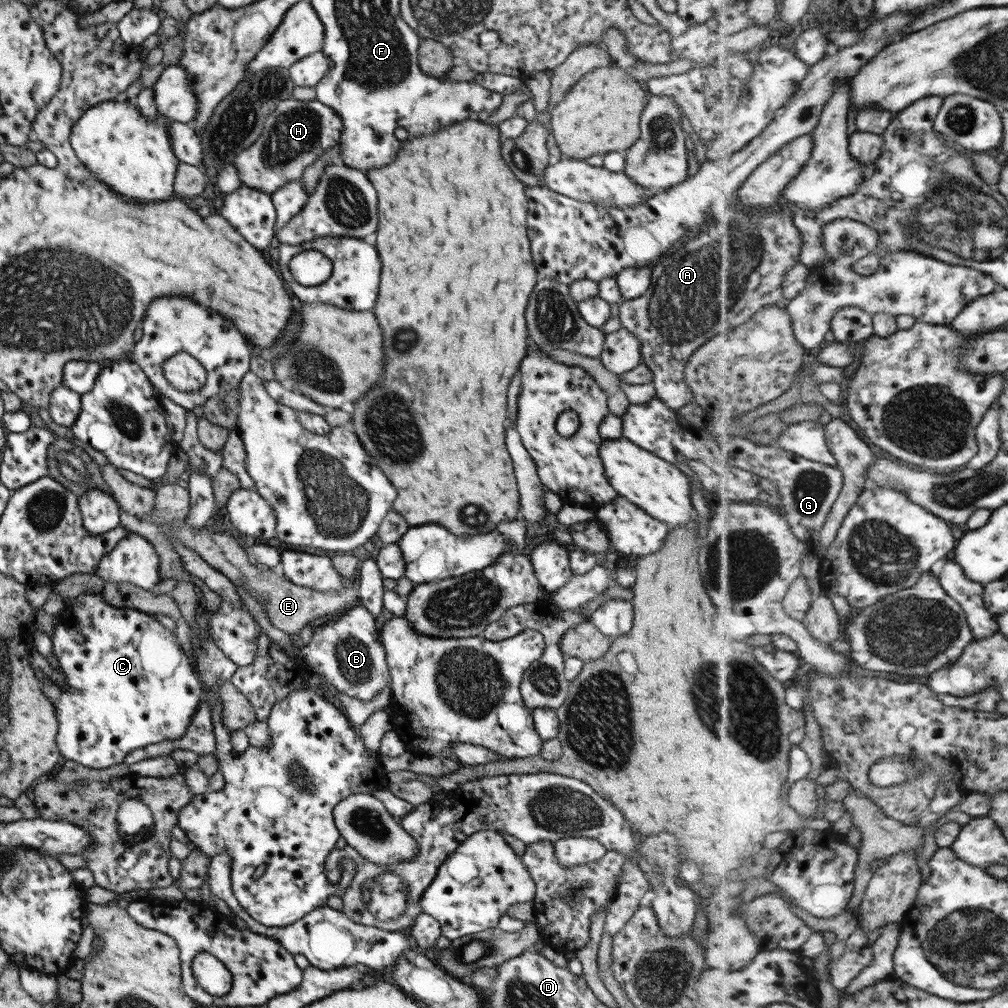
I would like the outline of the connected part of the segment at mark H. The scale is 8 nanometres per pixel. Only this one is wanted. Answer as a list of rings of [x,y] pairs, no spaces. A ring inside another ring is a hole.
[[[289,98],[279,101],[276,109],[266,117],[257,140],[235,158],[233,165],[239,173],[240,186],[271,194],[292,180],[299,180],[306,166],[338,144],[342,128],[339,115],[317,99],[298,101]]]

